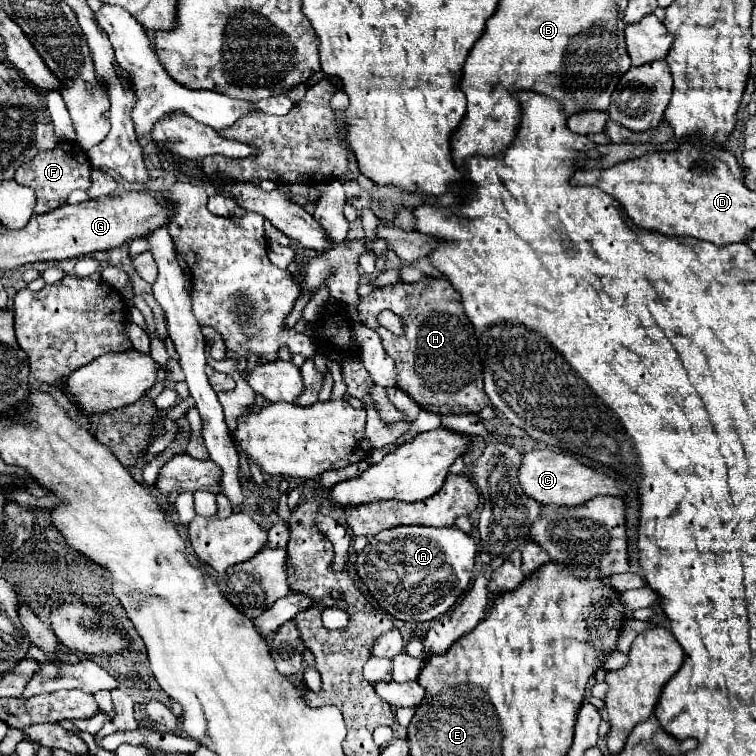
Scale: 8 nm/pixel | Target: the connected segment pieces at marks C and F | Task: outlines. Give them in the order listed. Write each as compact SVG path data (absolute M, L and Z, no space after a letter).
M537 449L525 453L525 461L519 467L519 483L525 493L541 505L555 503L565 507L577 507L597 495L623 495L623 489L619 489L617 479L605 475L599 469L579 463L573 455L555 453L551 449Z
M59 141L53 151L41 151L31 161L23 163L15 171L15 181L29 185L37 193L35 213L47 213L67 203L67 197L75 189L87 191L91 187L91 163L85 151L75 141Z

